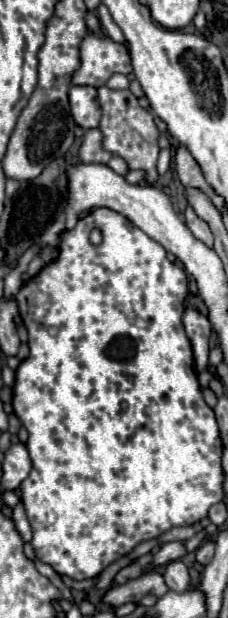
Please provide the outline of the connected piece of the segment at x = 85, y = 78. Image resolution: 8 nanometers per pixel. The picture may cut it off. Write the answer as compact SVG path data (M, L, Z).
M88 32L80 46L80 58L82 64L72 76L72 84L76 86L100 88L112 74L132 72L130 54L126 46L110 40L108 36L96 38L92 32Z

